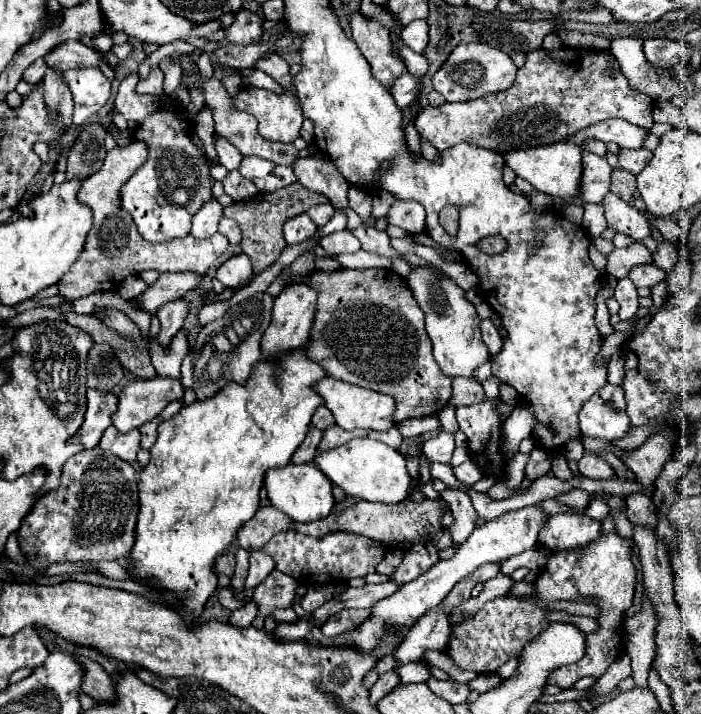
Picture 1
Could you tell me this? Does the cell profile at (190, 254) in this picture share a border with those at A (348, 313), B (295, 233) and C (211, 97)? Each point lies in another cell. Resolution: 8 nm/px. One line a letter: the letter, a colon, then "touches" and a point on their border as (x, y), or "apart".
A: apart
B: apart
C: apart

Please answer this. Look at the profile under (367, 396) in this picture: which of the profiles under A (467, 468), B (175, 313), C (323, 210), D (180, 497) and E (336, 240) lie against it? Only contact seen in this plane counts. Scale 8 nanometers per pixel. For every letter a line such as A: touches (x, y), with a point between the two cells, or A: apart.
A: apart
B: apart
C: apart
D: touches (317, 391)
E: apart

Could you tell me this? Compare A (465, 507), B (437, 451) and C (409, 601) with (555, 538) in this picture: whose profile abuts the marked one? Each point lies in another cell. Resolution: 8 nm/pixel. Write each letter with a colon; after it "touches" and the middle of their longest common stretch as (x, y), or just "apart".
A: apart
B: apart
C: touches (540, 529)

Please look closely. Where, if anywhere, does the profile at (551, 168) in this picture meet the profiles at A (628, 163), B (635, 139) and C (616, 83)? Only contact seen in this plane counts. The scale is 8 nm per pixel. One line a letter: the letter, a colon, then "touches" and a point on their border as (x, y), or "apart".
A: apart
B: touches (575, 143)
C: touches (536, 146)

